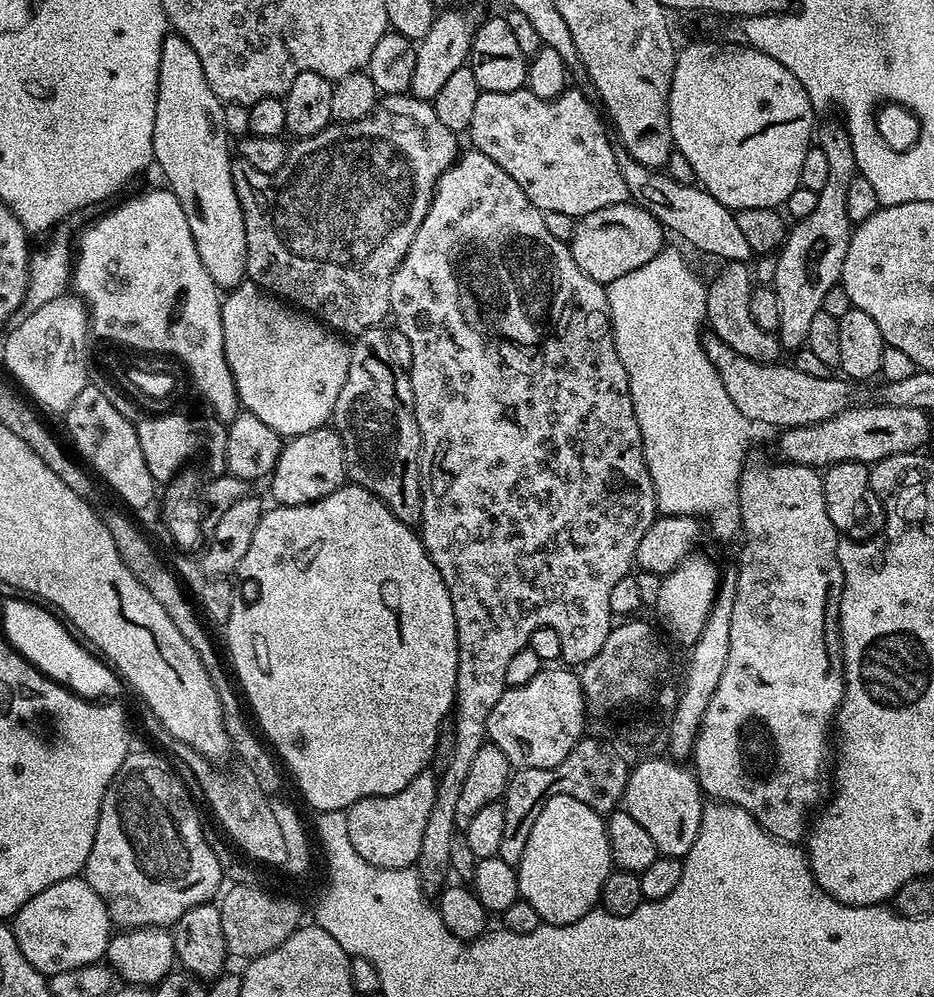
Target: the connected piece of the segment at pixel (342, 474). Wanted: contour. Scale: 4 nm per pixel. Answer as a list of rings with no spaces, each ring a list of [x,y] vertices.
[[[331,427],[315,428],[301,436],[293,436],[281,447],[276,468],[270,477],[272,496],[277,505],[298,506],[334,494],[344,487],[348,467],[344,461],[344,447],[340,436]]]

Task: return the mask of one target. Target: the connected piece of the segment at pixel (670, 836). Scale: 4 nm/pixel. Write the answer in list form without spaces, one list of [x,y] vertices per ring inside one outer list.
[[[667,759],[644,760],[629,771],[622,808],[650,834],[659,855],[682,858],[694,846],[694,838],[698,838],[706,797],[699,780],[684,769],[683,763]]]

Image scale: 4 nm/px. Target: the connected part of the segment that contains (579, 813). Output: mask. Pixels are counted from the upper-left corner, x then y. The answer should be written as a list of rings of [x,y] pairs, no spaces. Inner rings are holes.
[[[555,796],[542,806],[530,838],[526,838],[526,850],[516,868],[520,883],[521,897],[538,910],[541,921],[545,924],[573,924],[586,913],[593,911],[601,903],[600,895],[606,878],[614,870],[612,846],[608,841],[608,826],[605,817],[596,812],[586,802],[578,802],[573,796]]]

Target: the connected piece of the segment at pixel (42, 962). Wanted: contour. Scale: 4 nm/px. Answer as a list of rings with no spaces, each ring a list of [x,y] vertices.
[[[80,876],[56,882],[42,890],[42,894],[30,898],[30,902],[16,911],[10,927],[30,966],[44,973],[45,977],[103,961],[114,935],[108,904],[96,893],[94,886]]]

